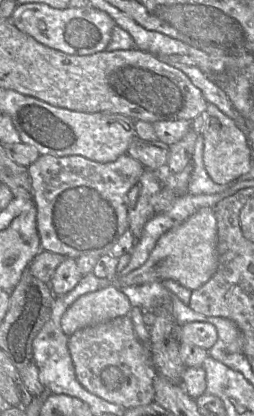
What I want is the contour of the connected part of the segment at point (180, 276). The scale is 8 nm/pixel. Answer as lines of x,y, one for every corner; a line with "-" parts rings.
203,207
163,234
141,267
127,275
117,275
111,280
119,288
174,280
193,291
204,285
214,275
217,267
217,220
212,208

